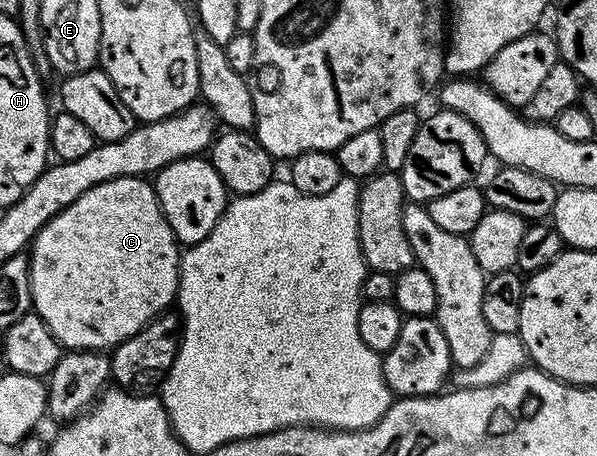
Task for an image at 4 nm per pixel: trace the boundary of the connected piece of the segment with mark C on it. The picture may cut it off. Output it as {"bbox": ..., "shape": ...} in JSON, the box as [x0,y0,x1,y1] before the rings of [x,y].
{"bbox":[30,177,181,351],"shape":[[[119,177],[107,181],[86,191],[86,195],[70,203],[70,207],[37,231],[30,245],[33,310],[65,350],[111,351],[145,329],[175,302],[181,252],[170,223],[160,210],[155,188],[145,178]]]}

